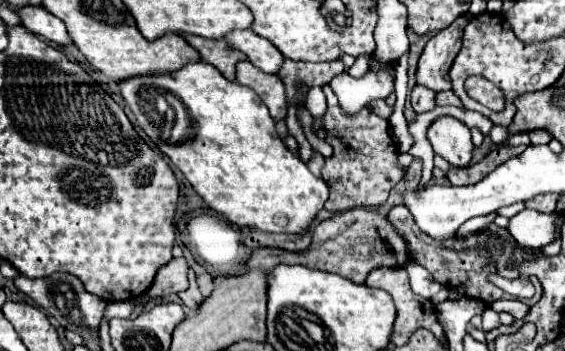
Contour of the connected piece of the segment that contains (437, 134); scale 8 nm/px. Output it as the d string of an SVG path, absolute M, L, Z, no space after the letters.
M449 115L437 117L427 129L427 139L433 145L435 153L447 159L453 167L469 165L473 141L469 127L459 119Z

